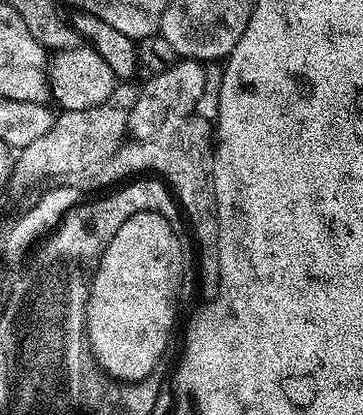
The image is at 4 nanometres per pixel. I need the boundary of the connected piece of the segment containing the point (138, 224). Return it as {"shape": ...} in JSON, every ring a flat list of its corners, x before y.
{"shape":[[140,210,139,212,135,212,135,216,131,216,131,220,123,220,122,226,119,228,119,232,115,232,115,236,111,236,111,244,107,244,107,248,103,253,101,253,101,257,99,261,96,263,97,271,95,272,95,276,93,277,93,283,91,284,91,288,89,289,89,299,87,300,87,308,85,309,85,336,87,339,87,350,91,355,92,361,97,364,109,376,109,378,116,380,121,384,136,384,138,382,144,381,149,373,155,368,159,362,166,357,165,349,169,346,169,333,173,330,173,300,175,304,175,298,172,298,172,294,176,295,178,291,182,289,181,286,181,242,179,239,178,231,173,230,171,228,171,224,167,220,163,220,163,216,159,216,155,212,151,212,150,210]]}

